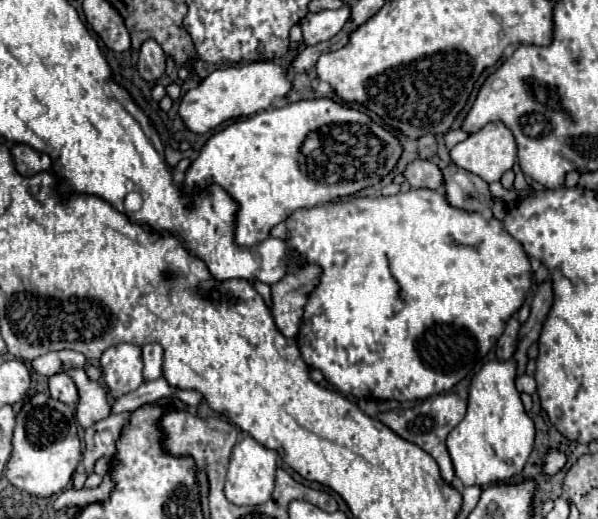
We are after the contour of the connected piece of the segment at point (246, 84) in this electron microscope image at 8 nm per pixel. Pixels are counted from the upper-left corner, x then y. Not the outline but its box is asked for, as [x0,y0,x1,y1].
[179,61,291,133]

